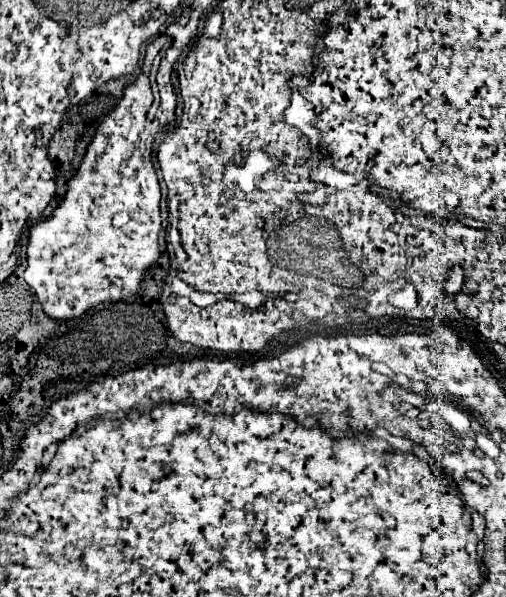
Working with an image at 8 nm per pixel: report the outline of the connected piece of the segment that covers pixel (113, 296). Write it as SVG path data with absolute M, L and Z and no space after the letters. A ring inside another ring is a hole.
M189 21L186 25L171 24L166 33L166 38L171 41L165 55L160 61L156 75L156 81L160 92L160 107L154 119L148 119L148 109L152 105L152 89L150 89L150 67L156 55L160 53L156 49L156 41L152 41L146 47L146 55L142 61L142 73L128 85L122 93L120 103L116 109L104 117L98 131L94 133L94 139L90 141L84 161L80 163L74 177L68 181L68 191L54 209L54 213L32 227L30 231L30 245L28 245L28 267L24 271L24 281L32 287L34 295L38 297L44 313L52 319L72 319L88 311L90 307L102 303L102 301L120 301L130 295L134 295L140 289L142 275L146 273L148 265L156 263L160 257L160 245L158 245L158 233L160 233L160 183L156 177L156 169L152 165L152 143L160 131L164 131L162 125L172 123L174 109L176 109L176 93L170 83L172 65L176 63L183 49L197 35L197 23Z

